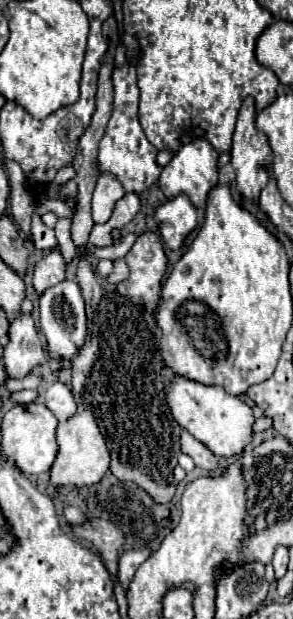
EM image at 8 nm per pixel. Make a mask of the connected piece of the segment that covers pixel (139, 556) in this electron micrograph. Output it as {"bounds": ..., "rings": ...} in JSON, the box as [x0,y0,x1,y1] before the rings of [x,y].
{"bounds":[119,548,151,590],"rings":[[[147,548],[145,550],[129,550],[129,552],[121,554],[121,558],[119,558],[119,582],[121,582],[123,590],[129,588],[137,568],[149,558],[149,554],[151,552]]]}

